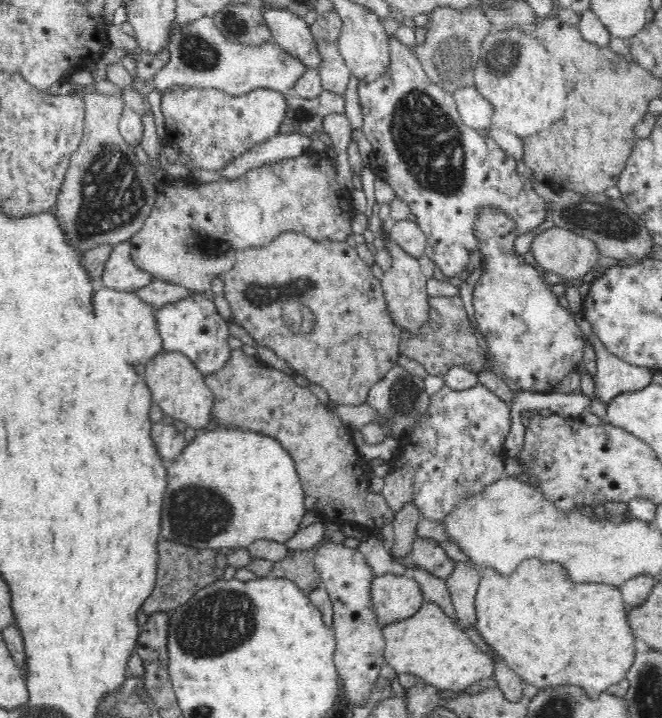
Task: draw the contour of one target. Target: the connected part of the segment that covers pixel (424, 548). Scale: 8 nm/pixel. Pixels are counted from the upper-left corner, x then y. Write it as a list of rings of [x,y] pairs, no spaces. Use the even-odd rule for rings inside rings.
[[[416,537],[412,543],[411,550],[404,555],[402,562],[406,568],[422,568],[428,571],[432,577],[446,579],[454,572],[455,561],[446,555],[446,551],[440,547],[438,542],[430,538]]]

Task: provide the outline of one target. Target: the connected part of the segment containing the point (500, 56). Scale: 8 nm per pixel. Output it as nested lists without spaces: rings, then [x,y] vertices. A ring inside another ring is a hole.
[[[514,29],[505,34],[492,32],[483,40],[480,58],[474,67],[475,90],[494,107],[492,126],[507,130],[520,138],[544,130],[552,122],[562,119],[566,110],[566,87],[563,85],[561,64],[550,56],[541,43],[538,38],[526,37],[526,33]]]

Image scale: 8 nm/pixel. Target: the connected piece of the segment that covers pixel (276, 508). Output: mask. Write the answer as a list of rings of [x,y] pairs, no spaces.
[[[226,428],[197,432],[182,454],[167,463],[167,484],[162,504],[162,536],[181,547],[231,551],[247,547],[255,540],[285,543],[304,517],[304,494],[294,461],[278,440],[251,430]]]

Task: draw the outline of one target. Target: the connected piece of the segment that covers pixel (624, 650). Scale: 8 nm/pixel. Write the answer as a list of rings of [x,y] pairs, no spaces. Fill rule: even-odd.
[[[526,559],[523,560],[514,570],[513,574],[506,577],[498,575],[493,569],[484,570],[480,572],[480,584],[475,590],[475,622],[474,628],[477,630],[480,636],[484,639],[484,642],[499,653],[499,656],[505,660],[505,664],[508,665],[518,676],[523,680],[526,685],[532,684],[536,688],[546,689],[548,686],[579,686],[585,690],[588,698],[592,700],[597,699],[600,694],[606,692],[609,686],[612,686],[625,678],[625,674],[629,671],[633,658],[635,655],[635,642],[636,638],[634,633],[631,632],[629,624],[626,621],[626,607],[623,602],[623,598],[620,590],[605,583],[595,584],[574,584],[574,582],[566,582],[566,578],[562,578],[562,574],[554,574],[554,572],[566,572],[560,570],[558,564],[555,562],[544,562],[542,559]]]

